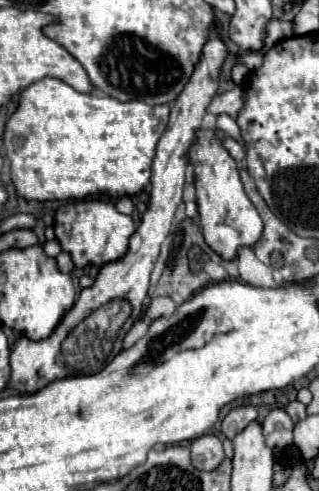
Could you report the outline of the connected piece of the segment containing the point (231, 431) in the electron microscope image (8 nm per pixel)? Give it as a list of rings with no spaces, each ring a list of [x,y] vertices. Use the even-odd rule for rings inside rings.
[[[238,405],[238,407],[230,409],[228,415],[222,419],[222,433],[228,439],[234,439],[256,417],[258,417],[256,407],[252,407],[252,405]]]

